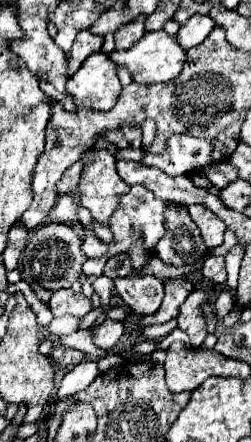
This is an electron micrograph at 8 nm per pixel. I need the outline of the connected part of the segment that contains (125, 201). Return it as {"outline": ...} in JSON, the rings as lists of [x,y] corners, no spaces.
{"outline":[[[140,184],[130,186],[128,194],[122,194],[118,198],[118,208],[114,210],[114,214],[108,220],[108,228],[112,232],[112,242],[108,244],[108,252],[102,258],[86,260],[84,262],[84,274],[86,276],[100,276],[102,270],[104,270],[104,264],[110,258],[118,256],[120,252],[126,252],[140,236],[144,238],[144,246],[148,250],[154,250],[156,244],[158,244],[158,240],[160,240],[160,236],[164,236],[164,224],[162,224],[164,222],[164,216],[162,216],[164,214],[164,208],[166,208],[166,202],[158,200],[152,192],[148,192],[148,188],[144,188]]]}

